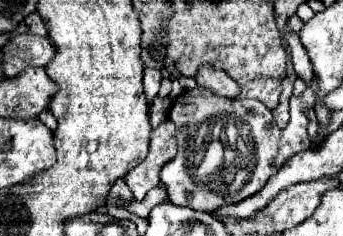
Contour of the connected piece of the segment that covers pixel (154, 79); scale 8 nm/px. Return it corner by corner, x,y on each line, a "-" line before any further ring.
144,70
144,94
146,94
146,98
148,98
150,104
152,104
154,96
158,94
160,80
162,80
160,70

